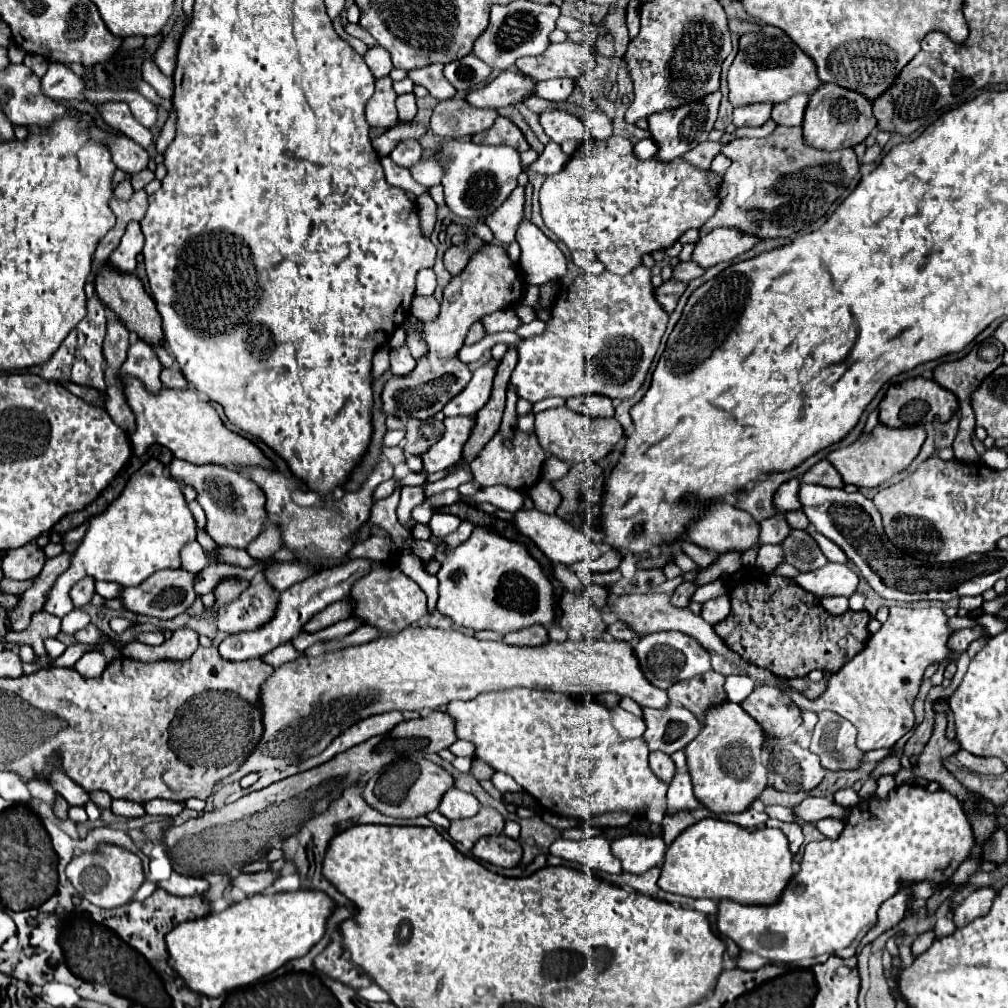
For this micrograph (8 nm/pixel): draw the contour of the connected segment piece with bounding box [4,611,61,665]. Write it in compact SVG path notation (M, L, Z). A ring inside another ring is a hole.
M37 611L31 617L31 623L25 631L15 633L10 631L5 634L5 642L14 642L19 645L30 645L33 651L39 655L39 665L49 665L49 657L45 653L43 641L49 637L55 637L61 629L61 619L55 615L47 615L45 611Z

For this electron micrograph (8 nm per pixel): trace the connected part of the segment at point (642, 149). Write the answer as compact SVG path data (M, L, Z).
M641 139L633 151L635 151L635 157L639 159L651 159L657 151L657 145L653 143L653 139Z

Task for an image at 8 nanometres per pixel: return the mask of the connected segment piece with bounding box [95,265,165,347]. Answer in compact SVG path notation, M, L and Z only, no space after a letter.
M109 265L101 269L101 273L95 279L95 293L97 297L119 317L119 321L135 333L141 341L147 341L151 347L161 347L165 343L163 329L161 329L161 317L155 309L153 299L147 295L143 283L137 279L137 275L127 275L127 273L117 273Z

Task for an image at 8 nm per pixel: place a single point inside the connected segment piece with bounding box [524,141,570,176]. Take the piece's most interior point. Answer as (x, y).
(552, 160)

